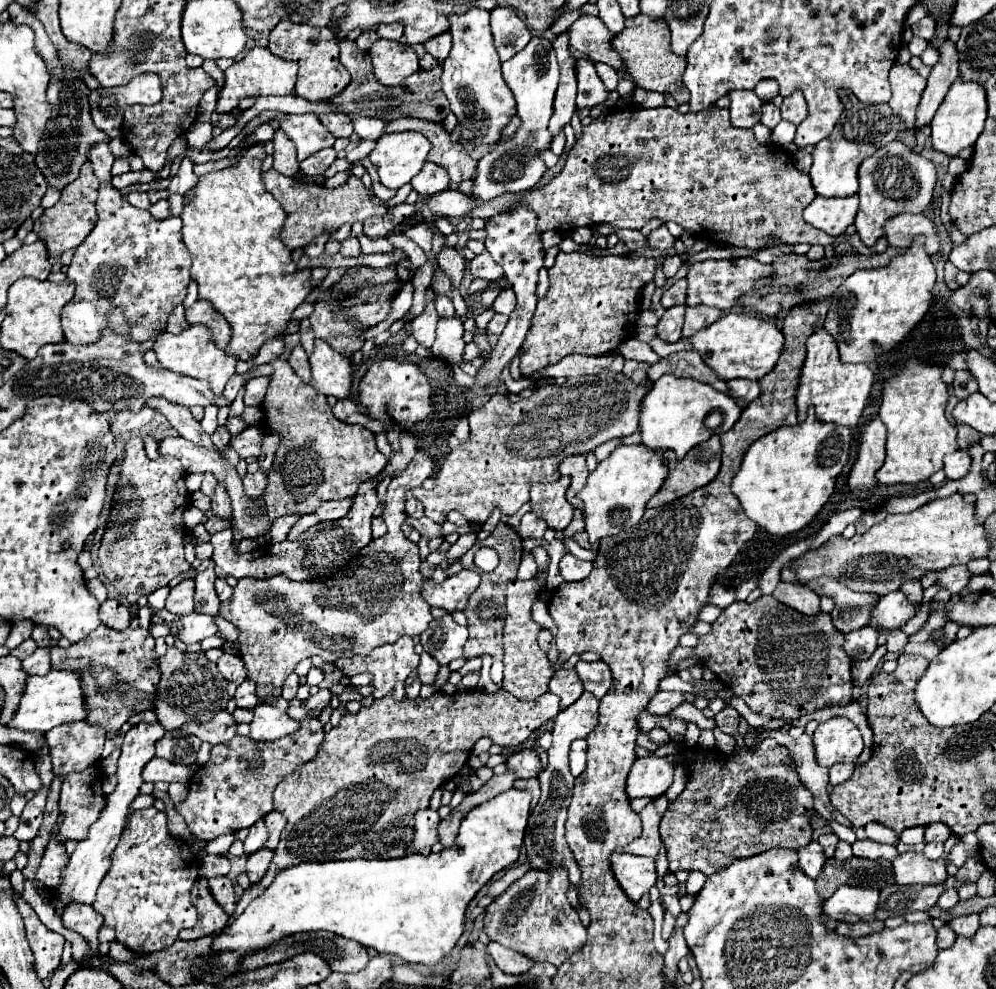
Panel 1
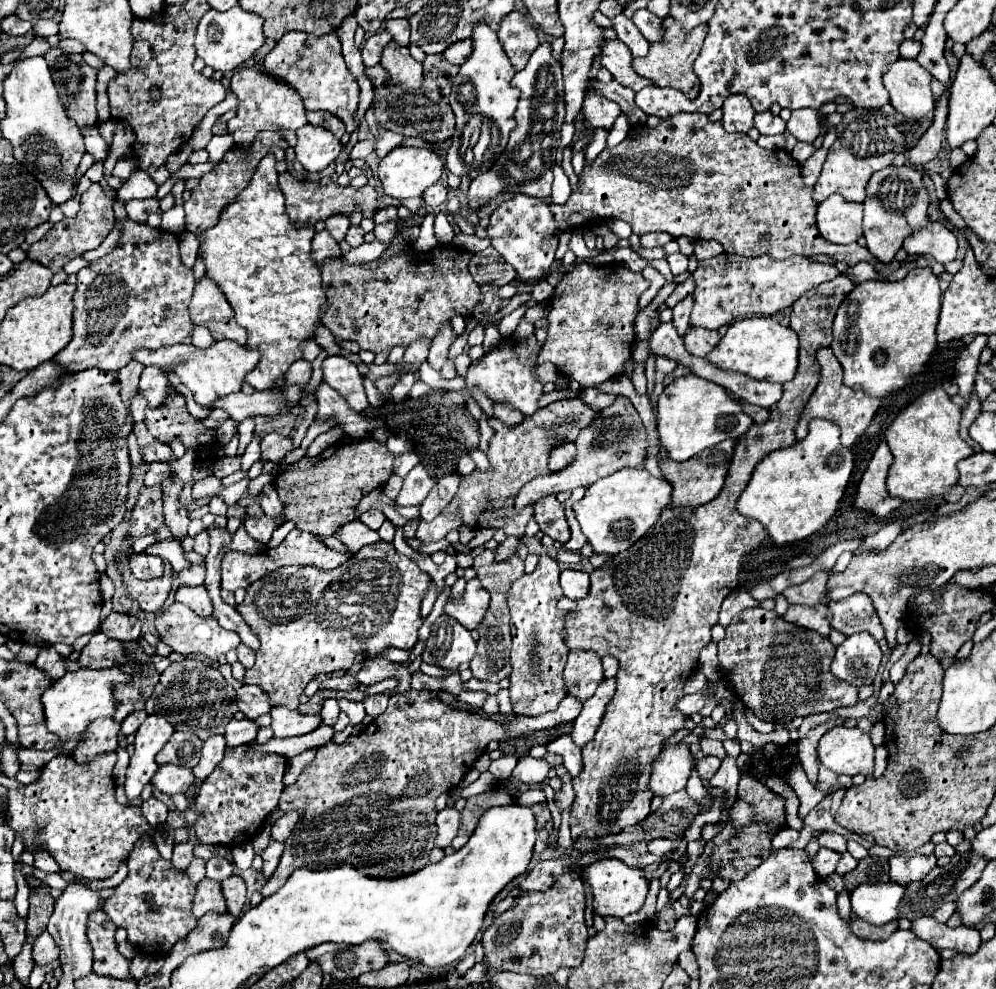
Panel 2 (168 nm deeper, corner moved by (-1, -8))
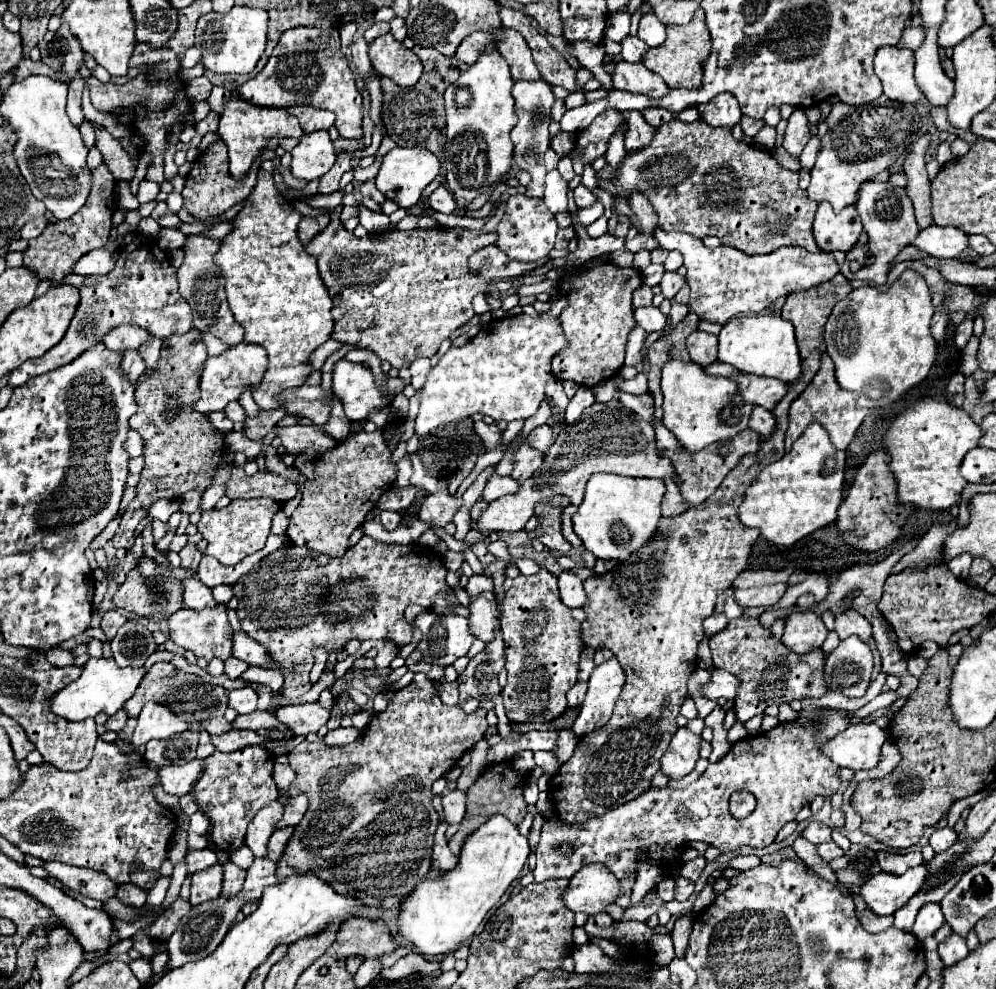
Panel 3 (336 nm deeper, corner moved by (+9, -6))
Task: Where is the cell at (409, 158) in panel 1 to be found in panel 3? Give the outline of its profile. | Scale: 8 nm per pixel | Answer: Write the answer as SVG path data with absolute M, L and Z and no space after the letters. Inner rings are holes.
M394 147L384 155L380 171L374 181L376 181L378 191L382 191L388 199L398 203L400 207L408 209L418 203L422 189L438 177L438 171L440 171L438 157L434 153L430 153L428 149L424 149L424 147Z

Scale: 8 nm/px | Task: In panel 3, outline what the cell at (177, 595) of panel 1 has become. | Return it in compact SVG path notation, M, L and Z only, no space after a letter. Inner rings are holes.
M198 579L182 581L182 599L184 599L184 607L192 609L192 611L210 609L216 605L216 601L212 597L212 589L202 585Z

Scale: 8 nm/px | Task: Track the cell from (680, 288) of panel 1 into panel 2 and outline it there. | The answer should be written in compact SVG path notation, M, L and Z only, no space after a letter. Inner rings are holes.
M688 277L686 281L682 281L682 283L676 285L674 293L666 299L666 305L668 305L668 307L674 307L676 303L680 303L684 297L688 297L688 295L692 295L692 293L694 293L694 279Z

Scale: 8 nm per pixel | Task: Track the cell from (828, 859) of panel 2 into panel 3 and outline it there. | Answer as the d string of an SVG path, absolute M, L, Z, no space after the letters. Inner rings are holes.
M830 841L830 843L820 843L816 849L818 849L818 855L820 855L822 861L832 861L832 859L844 855L844 851L842 851L834 841Z

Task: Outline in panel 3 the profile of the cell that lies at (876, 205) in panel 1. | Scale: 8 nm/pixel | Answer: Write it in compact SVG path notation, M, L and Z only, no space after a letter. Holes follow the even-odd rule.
M864 181L860 185L858 197L856 197L856 211L862 219L864 233L868 235L868 249L874 255L874 265L860 269L858 279L874 281L874 283L886 283L886 273L890 261L900 253L902 247L910 245L914 237L918 235L918 225L914 219L914 207L910 197L906 195L906 189L894 187L890 181Z

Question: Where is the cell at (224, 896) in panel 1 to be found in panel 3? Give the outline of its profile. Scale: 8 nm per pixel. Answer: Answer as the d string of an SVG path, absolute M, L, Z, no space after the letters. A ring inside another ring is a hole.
M232 861L224 865L224 883L222 883L222 895L224 897L236 897L242 891L246 871L236 867Z

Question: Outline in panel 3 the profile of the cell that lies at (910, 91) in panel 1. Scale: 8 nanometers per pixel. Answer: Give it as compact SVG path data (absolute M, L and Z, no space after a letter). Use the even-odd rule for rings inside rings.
M882 47L874 59L874 73L888 99L898 103L918 103L922 99L914 81L914 51Z

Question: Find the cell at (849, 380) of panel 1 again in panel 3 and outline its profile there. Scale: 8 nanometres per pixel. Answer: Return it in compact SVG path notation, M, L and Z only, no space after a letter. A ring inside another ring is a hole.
M822 353L822 365L816 373L816 377L812 379L812 383L804 389L804 393L794 399L794 403L790 405L790 413L788 413L788 431L786 431L786 451L790 451L792 443L804 433L804 429L812 423L818 421L830 435L830 441L836 449L846 449L850 445L850 441L854 439L862 419L866 417L862 409L856 407L856 399L858 395L844 391L838 387L836 377L834 377L834 363L828 357L828 353Z

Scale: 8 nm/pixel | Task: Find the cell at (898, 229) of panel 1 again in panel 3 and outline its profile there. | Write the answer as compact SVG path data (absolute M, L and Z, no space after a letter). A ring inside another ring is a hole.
M930 225L918 233L912 245L938 259L954 259L968 247L968 235L956 227Z

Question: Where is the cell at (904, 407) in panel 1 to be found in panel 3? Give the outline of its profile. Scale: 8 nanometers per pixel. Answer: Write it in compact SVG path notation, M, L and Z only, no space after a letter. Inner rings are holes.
M926 397L900 413L884 433L884 445L892 457L890 471L898 485L898 501L924 509L950 509L960 501L966 485L958 471L964 455L978 445L980 427L970 415L936 397Z

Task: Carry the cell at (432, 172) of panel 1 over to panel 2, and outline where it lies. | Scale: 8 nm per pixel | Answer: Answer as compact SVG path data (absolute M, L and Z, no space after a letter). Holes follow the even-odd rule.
M438 181L436 185L428 187L422 197L424 197L424 205L438 207L438 205L442 205L448 199L448 187L442 181Z

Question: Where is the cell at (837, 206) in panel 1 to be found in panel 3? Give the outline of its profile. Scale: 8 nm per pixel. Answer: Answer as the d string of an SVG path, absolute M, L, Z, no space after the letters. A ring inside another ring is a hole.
M822 201L814 217L814 239L822 251L850 251L862 233L860 217L854 205L834 213L830 203Z

